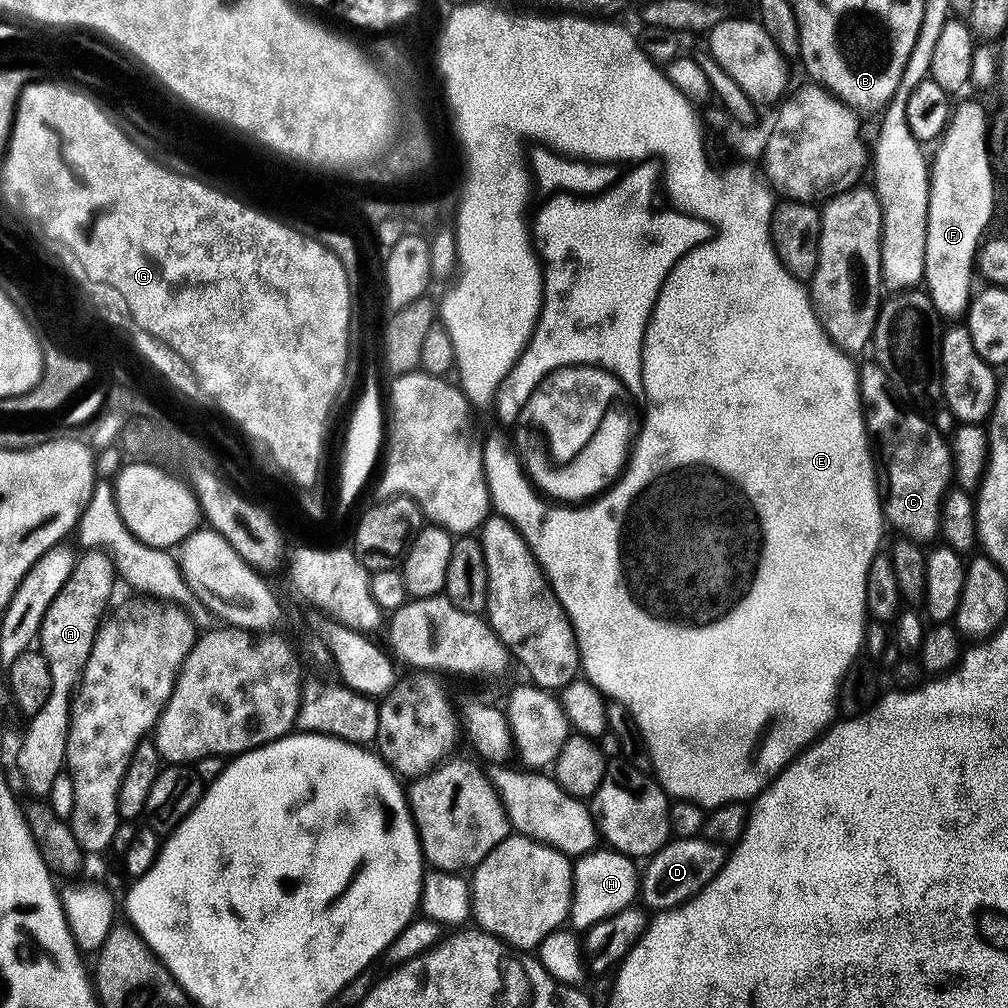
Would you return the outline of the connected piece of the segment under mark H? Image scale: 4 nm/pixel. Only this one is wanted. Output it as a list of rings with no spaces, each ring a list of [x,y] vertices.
[[[597,850],[579,857],[574,864],[572,914],[570,924],[577,933],[587,933],[596,924],[611,921],[621,912],[629,911],[642,892],[642,876],[636,872],[637,861],[615,850]]]

